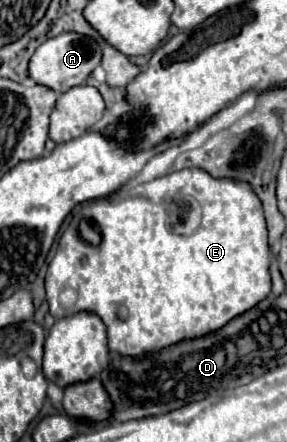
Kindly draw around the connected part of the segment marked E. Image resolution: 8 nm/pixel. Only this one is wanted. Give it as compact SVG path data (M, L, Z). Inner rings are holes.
M183 169L149 183L141 183L119 197L89 201L73 215L59 239L57 253L47 269L45 291L49 311L55 317L65 317L75 311L97 313L107 325L109 349L121 355L141 357L149 351L157 351L157 347L205 335L205 331L223 327L233 319L233 315L255 307L271 293L267 223L261 201L249 183L229 177L213 179L201 169ZM175 193L193 195L201 203L203 219L199 229L191 235L175 235L165 227L165 209ZM67 287L77 291L77 301L71 311L63 311L59 303L59 293Z

